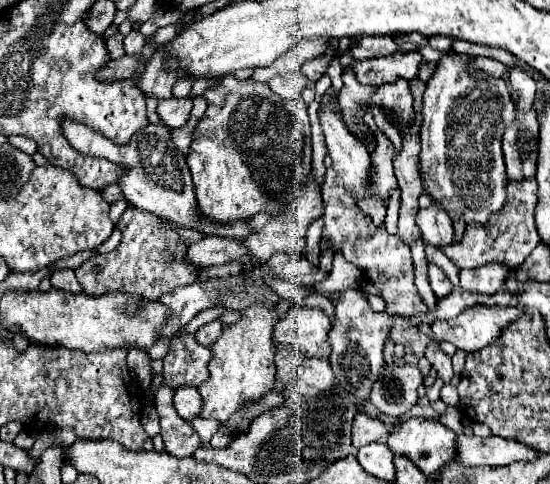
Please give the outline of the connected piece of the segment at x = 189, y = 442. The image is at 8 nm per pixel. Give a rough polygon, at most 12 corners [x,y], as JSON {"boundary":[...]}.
{"boundary":[[170,386],[154,396],[166,452],[184,458],[200,446],[196,430],[178,416]]}

